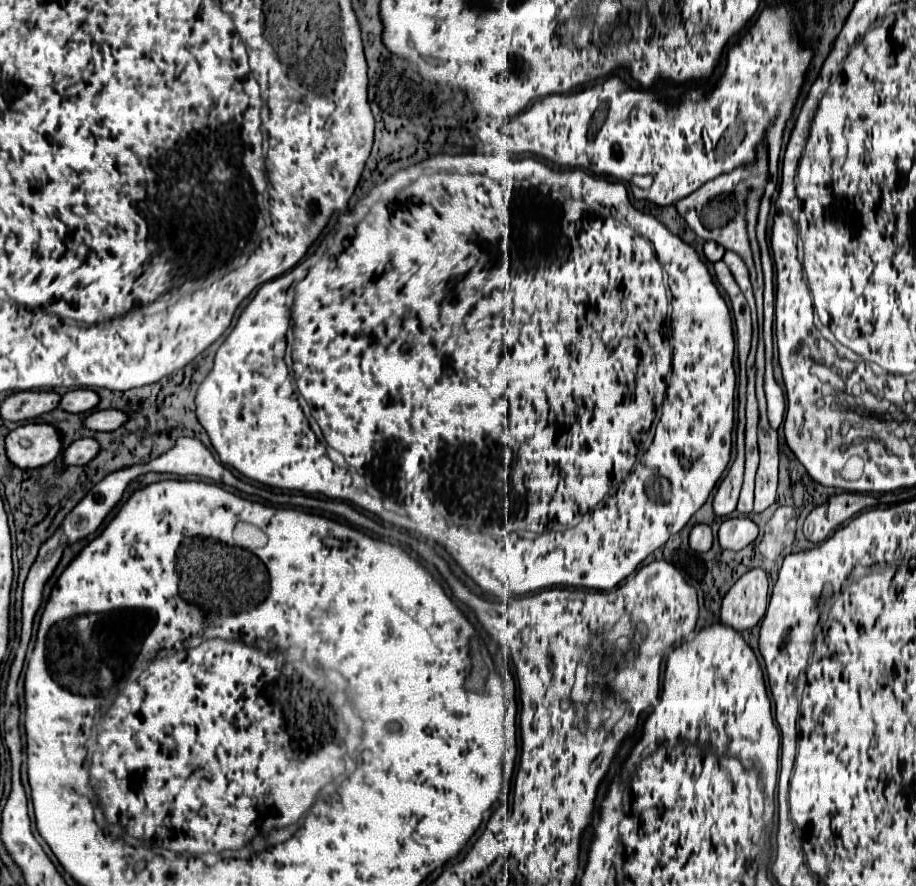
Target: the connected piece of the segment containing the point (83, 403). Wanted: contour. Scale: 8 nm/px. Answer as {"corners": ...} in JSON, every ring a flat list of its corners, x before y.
{"corners":[[72,390,66,392,60,400,60,408,66,412,88,412,96,408,100,402,100,396,94,390]]}

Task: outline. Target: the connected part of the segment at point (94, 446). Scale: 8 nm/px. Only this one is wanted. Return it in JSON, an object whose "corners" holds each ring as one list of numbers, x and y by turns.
{"corners":[[80,438,72,442,64,452,66,464,88,464,98,454,98,440,94,438]]}

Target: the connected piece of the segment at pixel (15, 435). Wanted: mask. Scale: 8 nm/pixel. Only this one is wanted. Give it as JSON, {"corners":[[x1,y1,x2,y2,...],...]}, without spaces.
{"corners":[[24,424,6,436,6,454,18,468,38,468,62,450,60,432,52,424]]}

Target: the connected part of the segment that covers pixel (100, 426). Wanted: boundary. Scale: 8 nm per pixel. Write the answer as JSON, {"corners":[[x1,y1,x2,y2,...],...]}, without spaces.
{"corners":[[110,408,110,410,96,410,94,414,90,414,84,422,84,426,92,428,92,430,104,430,104,432,110,432,110,430,116,430,120,428,122,424,126,424,126,412,122,410,116,410,116,408]]}

